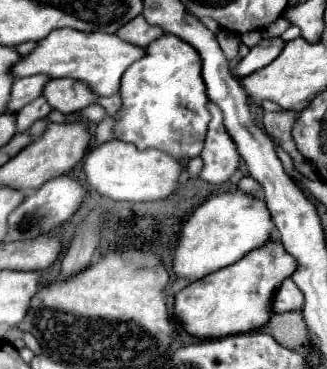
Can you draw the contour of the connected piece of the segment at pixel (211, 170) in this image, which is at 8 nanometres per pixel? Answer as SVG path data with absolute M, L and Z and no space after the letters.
M208 102L208 110L212 114L212 120L210 120L210 128L206 134L204 150L200 154L204 160L200 178L212 184L220 184L234 174L234 170L240 164L240 154L236 152L236 144L234 140L230 140L224 128L222 112L216 110L212 102Z

